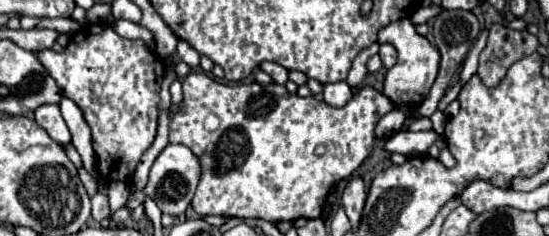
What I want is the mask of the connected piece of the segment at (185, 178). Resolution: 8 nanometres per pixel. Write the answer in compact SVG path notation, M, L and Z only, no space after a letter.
M167 145L151 167L147 187L139 195L133 195L133 199L137 199L137 203L143 203L143 197L149 195L163 213L175 217L179 213L185 213L185 209L189 207L199 179L201 179L201 163L197 155L193 155L193 151L189 151L189 147L185 145Z

